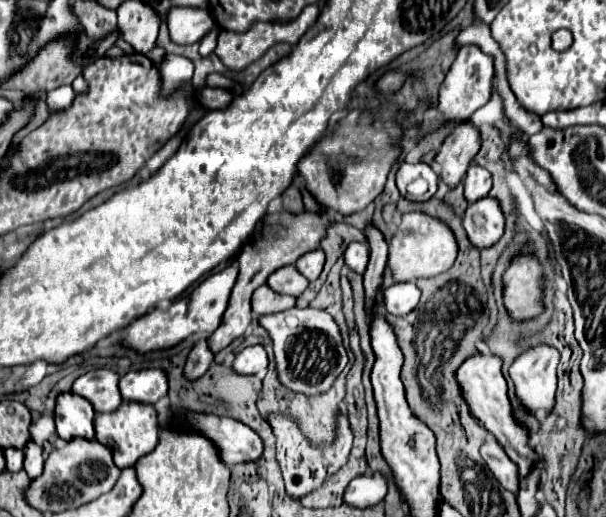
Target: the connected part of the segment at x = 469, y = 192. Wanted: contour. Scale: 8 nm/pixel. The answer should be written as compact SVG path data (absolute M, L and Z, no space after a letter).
M472 163L464 179L464 195L468 203L482 199L484 195L488 195L490 189L492 189L492 175L484 167Z

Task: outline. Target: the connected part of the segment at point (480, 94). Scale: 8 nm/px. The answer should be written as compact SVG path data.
M464 45L460 47L452 67L446 73L446 79L440 87L440 103L438 109L444 113L446 119L464 121L470 115L490 101L492 97L492 77L494 74L493 59L486 55L478 45Z

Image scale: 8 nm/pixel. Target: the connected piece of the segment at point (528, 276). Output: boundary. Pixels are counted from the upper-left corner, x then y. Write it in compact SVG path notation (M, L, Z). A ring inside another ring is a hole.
M518 255L504 275L504 305L514 319L530 319L542 313L540 303L542 269L530 255Z

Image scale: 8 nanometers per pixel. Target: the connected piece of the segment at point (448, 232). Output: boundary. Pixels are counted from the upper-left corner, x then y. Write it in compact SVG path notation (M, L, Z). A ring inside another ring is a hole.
M410 211L402 215L402 223L396 229L396 235L390 241L390 253L388 253L388 269L392 281L416 281L420 277L434 277L442 271L450 269L454 265L454 259L458 255L458 243L454 239L452 229L438 221L438 217L432 217L428 213Z

